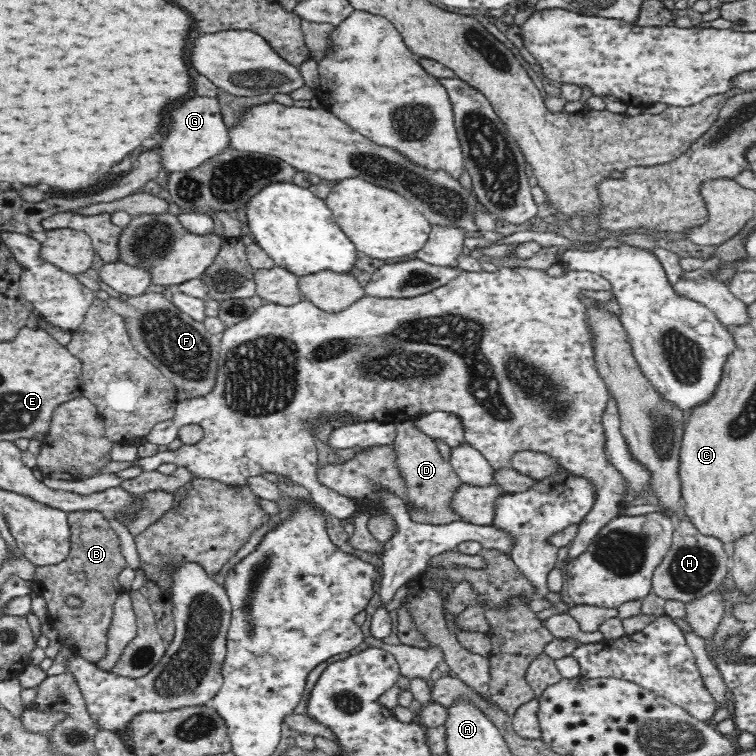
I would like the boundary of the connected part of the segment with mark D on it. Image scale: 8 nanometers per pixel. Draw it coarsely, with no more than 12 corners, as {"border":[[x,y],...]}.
{"border":[[415,420],[395,424],[410,518],[459,520],[449,498],[462,483]]}

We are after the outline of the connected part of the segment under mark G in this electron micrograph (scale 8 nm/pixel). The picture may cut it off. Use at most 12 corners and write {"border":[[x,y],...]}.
{"border":[[216,98],[164,112],[167,172],[195,169],[229,147]]}

